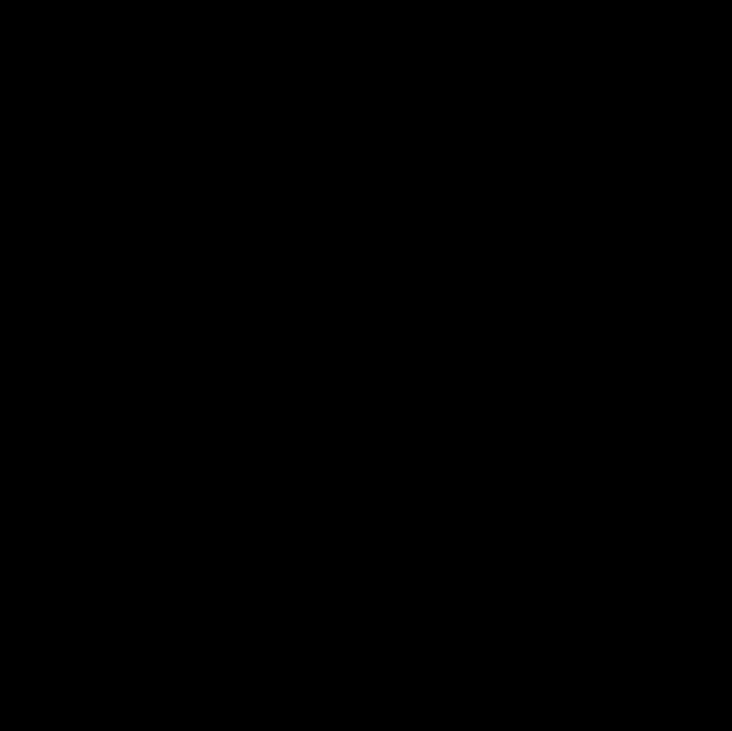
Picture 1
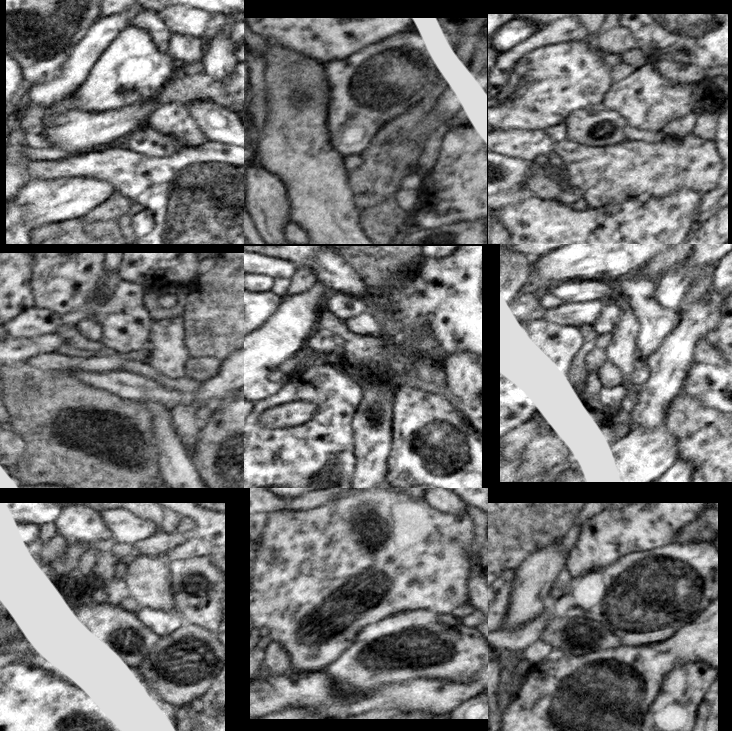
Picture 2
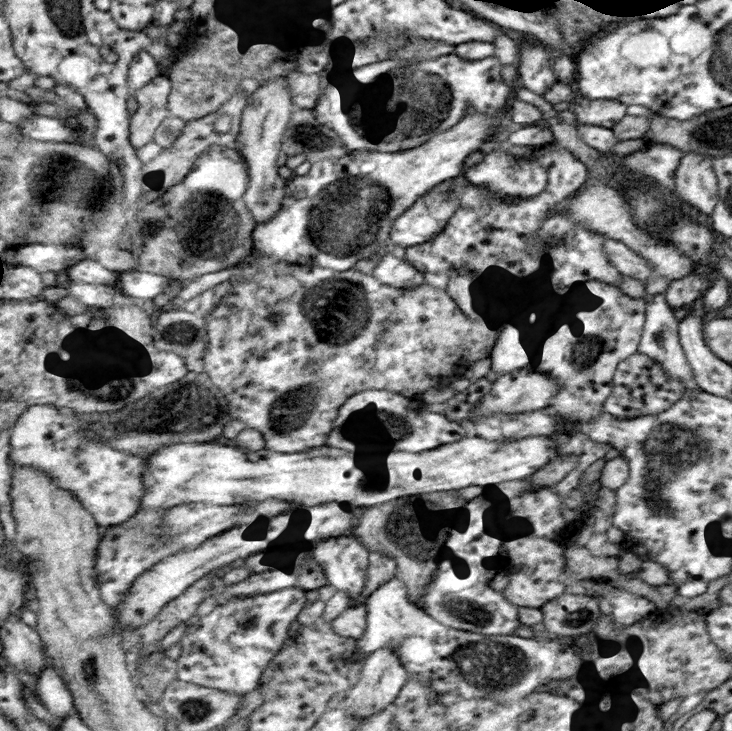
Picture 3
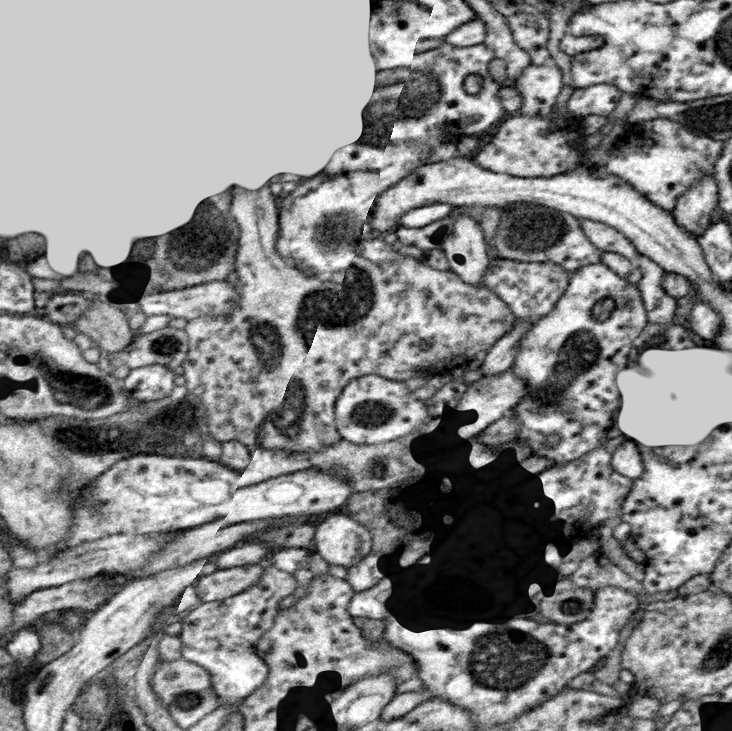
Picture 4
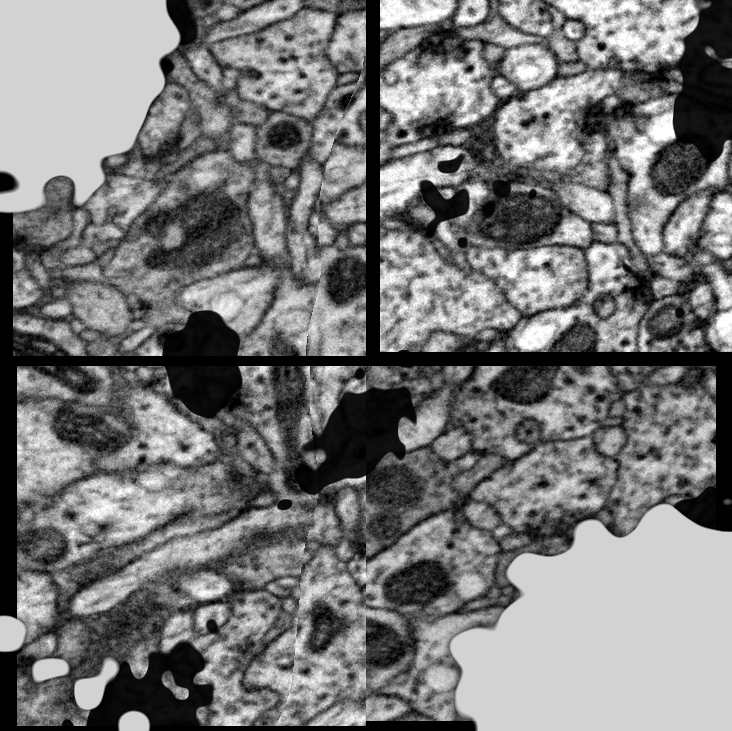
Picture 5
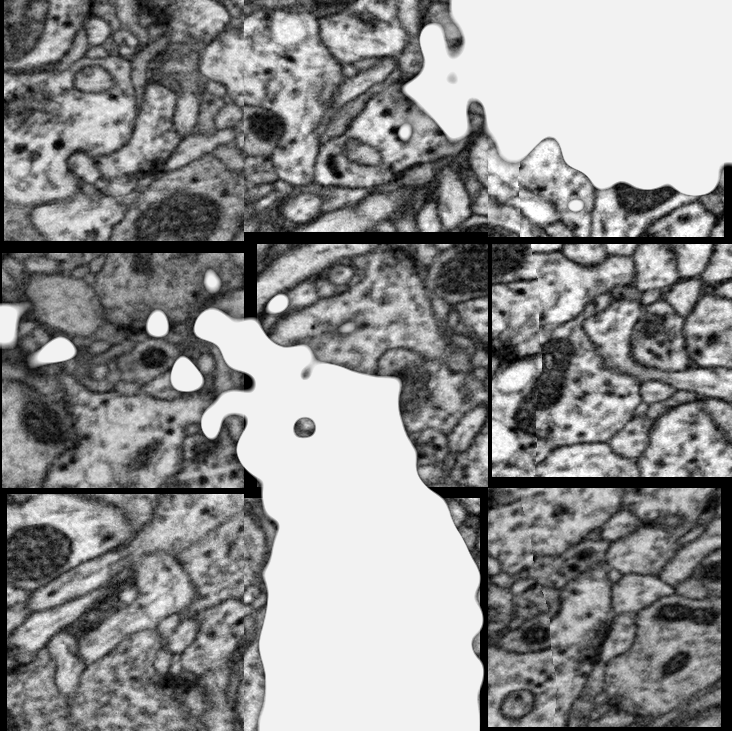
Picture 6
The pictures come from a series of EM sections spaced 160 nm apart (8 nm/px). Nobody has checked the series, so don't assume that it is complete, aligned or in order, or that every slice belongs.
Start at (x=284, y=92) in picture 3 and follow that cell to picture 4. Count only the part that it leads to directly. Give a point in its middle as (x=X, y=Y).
(x=296, y=349)

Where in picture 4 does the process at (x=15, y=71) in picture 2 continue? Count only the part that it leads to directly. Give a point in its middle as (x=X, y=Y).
(x=464, y=249)

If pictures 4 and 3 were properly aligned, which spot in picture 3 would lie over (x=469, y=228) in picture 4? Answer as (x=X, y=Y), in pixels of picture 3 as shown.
(x=463, y=242)

